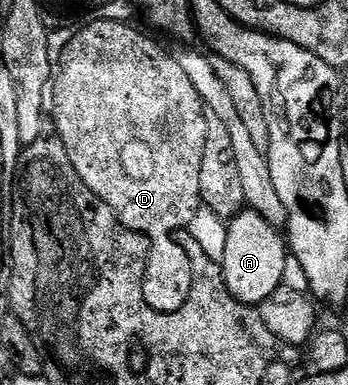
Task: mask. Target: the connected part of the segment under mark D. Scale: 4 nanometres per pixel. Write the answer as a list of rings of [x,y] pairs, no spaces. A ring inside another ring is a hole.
[[[95,20],[87,24],[67,44],[63,52],[63,61],[58,61],[57,71],[49,85],[49,116],[55,119],[54,131],[69,154],[69,162],[73,162],[73,170],[117,214],[117,218],[129,230],[139,232],[143,236],[152,238],[170,237],[173,232],[187,230],[194,215],[203,203],[201,198],[201,158],[205,158],[205,114],[203,113],[203,99],[193,90],[193,82],[181,70],[178,59],[170,56],[155,40],[150,40],[143,32],[122,24],[119,20]]]

